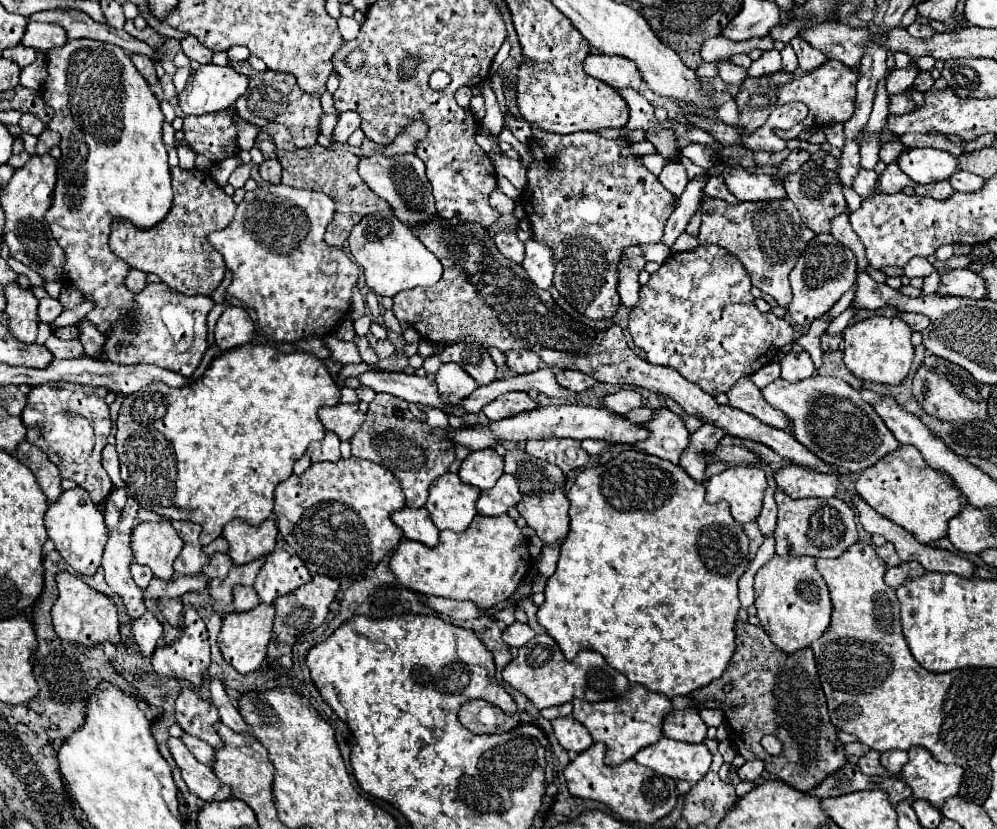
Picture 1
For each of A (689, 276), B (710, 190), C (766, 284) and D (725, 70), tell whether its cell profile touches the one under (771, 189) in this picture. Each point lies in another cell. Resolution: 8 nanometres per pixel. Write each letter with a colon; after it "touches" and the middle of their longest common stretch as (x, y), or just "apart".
A: apart
B: touches (728, 188)
C: touches (762, 200)
D: apart

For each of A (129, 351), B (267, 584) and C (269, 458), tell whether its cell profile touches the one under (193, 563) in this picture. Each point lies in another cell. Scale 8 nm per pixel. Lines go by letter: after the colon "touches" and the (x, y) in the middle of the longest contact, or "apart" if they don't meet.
A: apart
B: apart
C: touches (192, 522)

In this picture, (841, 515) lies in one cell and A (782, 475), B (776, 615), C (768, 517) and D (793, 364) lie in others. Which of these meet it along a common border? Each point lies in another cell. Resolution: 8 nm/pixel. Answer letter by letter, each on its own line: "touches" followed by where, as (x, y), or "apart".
A: touches (805, 497)
B: touches (795, 556)
C: touches (777, 511)
D: apart

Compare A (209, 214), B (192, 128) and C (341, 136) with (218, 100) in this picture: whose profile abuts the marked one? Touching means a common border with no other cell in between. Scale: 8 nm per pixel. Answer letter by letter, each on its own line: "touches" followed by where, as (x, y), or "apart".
A: apart
B: touches (207, 113)
C: apart

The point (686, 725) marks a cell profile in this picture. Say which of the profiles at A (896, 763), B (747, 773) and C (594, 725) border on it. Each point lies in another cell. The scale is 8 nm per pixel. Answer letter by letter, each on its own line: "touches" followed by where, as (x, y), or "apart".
A: apart
B: apart
C: touches (662, 722)

